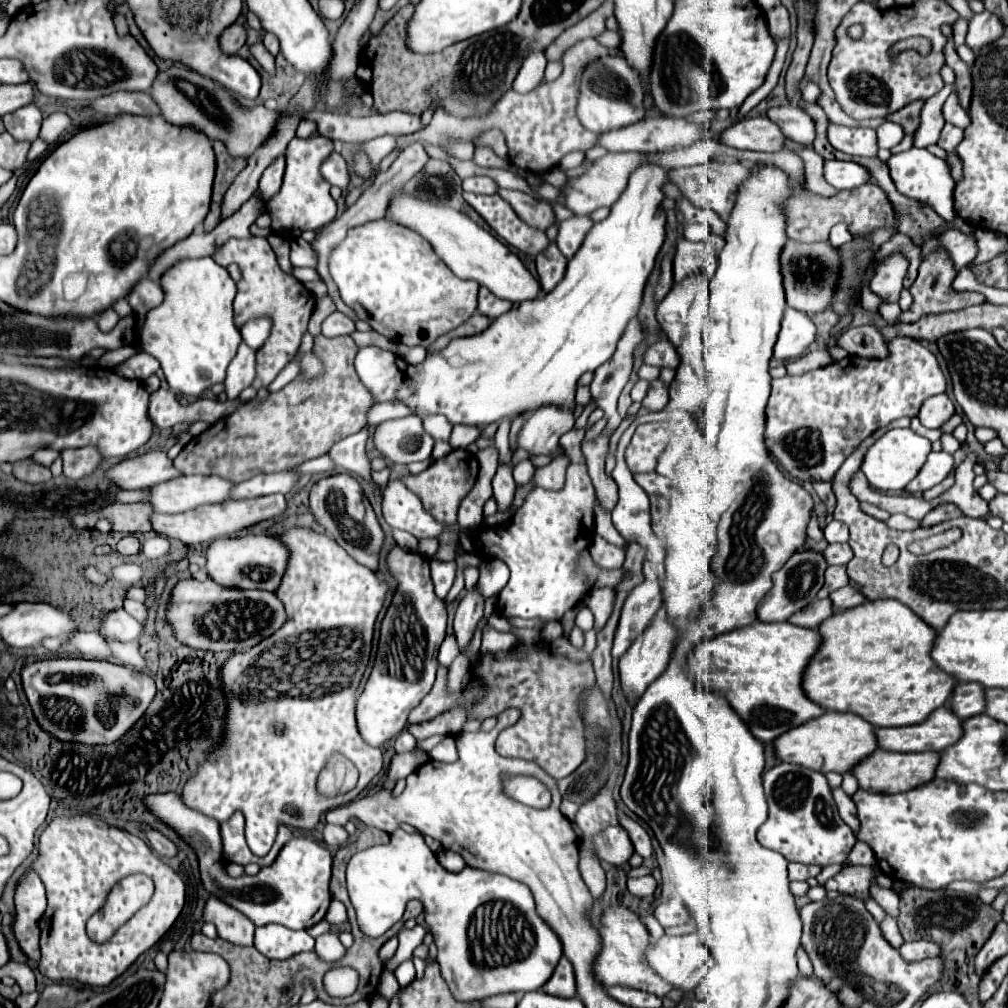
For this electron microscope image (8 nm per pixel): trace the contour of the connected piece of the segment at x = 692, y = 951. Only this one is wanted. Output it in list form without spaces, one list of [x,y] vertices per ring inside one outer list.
[[[689,933],[689,935],[677,935],[677,937],[663,935],[661,939],[651,939],[651,945],[645,953],[645,963],[663,981],[671,983],[673,989],[689,993],[689,991],[695,991],[699,987],[705,973],[715,965],[715,959],[711,959],[711,951],[707,951],[705,943],[699,941],[697,933]]]

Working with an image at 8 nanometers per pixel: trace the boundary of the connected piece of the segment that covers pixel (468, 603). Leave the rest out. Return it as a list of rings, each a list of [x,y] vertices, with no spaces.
[[[475,589],[467,591],[467,595],[461,599],[457,607],[455,623],[453,623],[453,631],[455,631],[453,635],[457,639],[461,653],[467,651],[481,617],[483,617],[483,597]]]

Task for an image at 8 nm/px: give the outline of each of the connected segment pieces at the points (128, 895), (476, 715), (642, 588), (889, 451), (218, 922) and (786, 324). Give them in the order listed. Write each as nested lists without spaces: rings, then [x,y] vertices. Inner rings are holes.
[[[133,873],[121,879],[107,895],[101,911],[87,923],[87,933],[93,941],[107,941],[127,919],[131,919],[153,895],[153,881],[143,873]]]
[[[529,651],[525,659],[507,659],[507,653],[497,655],[481,655],[475,663],[473,675],[481,679],[489,693],[487,697],[473,707],[469,719],[487,719],[491,715],[501,713],[503,709],[515,707],[521,711],[519,721],[513,727],[507,727],[499,739],[497,739],[497,751],[503,757],[519,757],[537,763],[545,773],[549,773],[553,779],[563,779],[571,775],[583,761],[585,761],[585,739],[583,739],[583,723],[579,721],[577,713],[577,699],[583,689],[591,687],[595,683],[595,673],[591,663],[573,663],[567,661],[551,651]]]
[[[641,583],[637,585],[621,611],[621,619],[615,631],[615,643],[613,643],[613,659],[617,661],[631,643],[651,625],[653,617],[661,609],[661,585],[659,583]]]
[[[891,429],[869,447],[861,471],[865,473],[869,485],[877,491],[903,491],[907,483],[915,479],[915,475],[921,471],[929,453],[931,453],[929,439],[917,435],[911,429]]]
[[[211,897],[205,905],[203,917],[205,921],[215,923],[217,935],[227,943],[235,943],[239,947],[253,947],[255,925],[241,911],[227,907],[221,899]]]
[[[787,307],[781,321],[781,331],[779,331],[773,359],[781,363],[799,359],[809,351],[815,339],[817,339],[817,327],[813,325],[813,321],[805,313]]]

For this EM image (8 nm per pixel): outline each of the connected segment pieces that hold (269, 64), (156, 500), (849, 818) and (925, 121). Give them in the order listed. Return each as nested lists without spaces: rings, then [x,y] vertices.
[[[259,43],[259,45],[253,45],[251,47],[251,53],[253,57],[259,61],[259,65],[269,73],[269,75],[275,75],[275,57]]]
[[[185,475],[151,487],[149,503],[157,513],[183,513],[209,503],[223,503],[231,497],[235,483],[211,475]]]
[[[835,787],[833,789],[833,797],[835,797],[835,803],[839,807],[839,815],[845,819],[845,823],[857,833],[857,827],[859,827],[859,821],[857,821],[857,815],[855,815],[855,803],[853,799],[841,789],[841,787]]]
[[[945,85],[937,95],[933,95],[931,99],[925,101],[923,109],[921,109],[921,123],[913,133],[913,147],[927,147],[937,143],[939,133],[945,125],[943,115],[941,115],[941,107],[945,103],[945,99],[951,95],[953,85]]]

